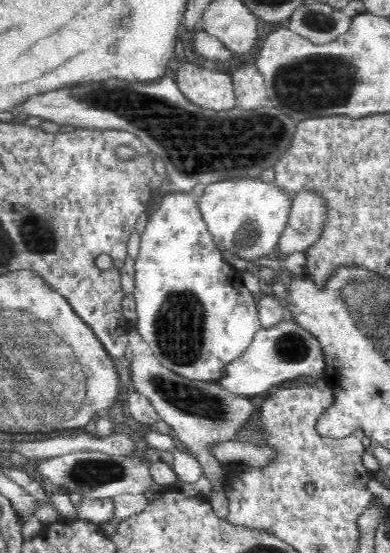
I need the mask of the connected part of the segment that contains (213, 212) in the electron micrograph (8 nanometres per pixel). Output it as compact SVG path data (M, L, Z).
M264 177L239 178L221 180L209 183L204 189L202 196L197 198L198 207L202 214L202 219L208 226L208 233L213 237L214 243L221 245L222 249L235 253L244 260L254 261L264 255L275 254L285 227L288 225L290 210L294 197L281 190L279 184Z

